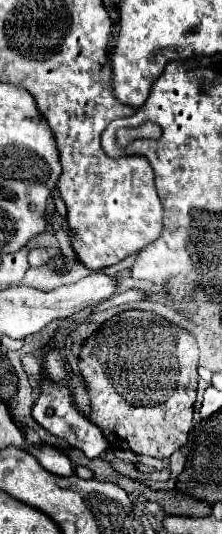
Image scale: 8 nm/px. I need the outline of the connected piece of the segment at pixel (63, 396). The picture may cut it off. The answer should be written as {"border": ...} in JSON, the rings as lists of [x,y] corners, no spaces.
{"border":[[[50,352],[46,356],[46,372],[52,380],[46,380],[44,386],[42,386],[42,394],[36,402],[36,406],[32,408],[32,416],[36,418],[36,422],[46,428],[50,434],[54,436],[62,436],[70,446],[82,450],[88,458],[98,458],[102,452],[108,450],[108,442],[102,434],[102,430],[98,426],[94,426],[92,422],[88,422],[86,416],[82,416],[82,412],[74,406],[72,398],[70,398],[70,392],[64,384],[64,378],[66,378],[66,370],[64,370],[64,360],[58,352]]]}

